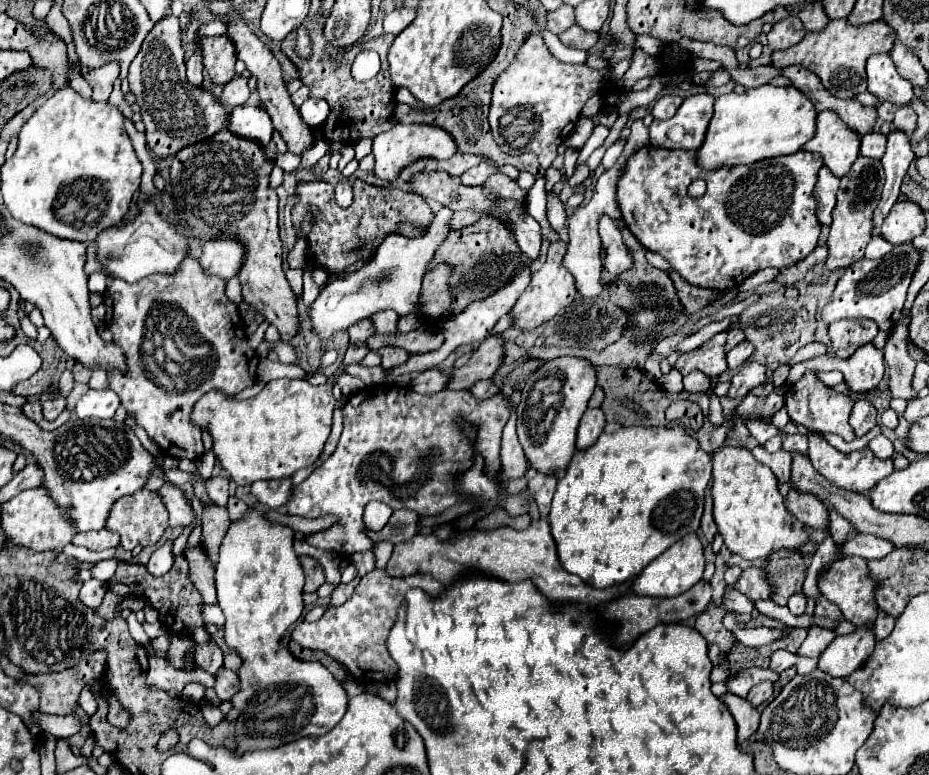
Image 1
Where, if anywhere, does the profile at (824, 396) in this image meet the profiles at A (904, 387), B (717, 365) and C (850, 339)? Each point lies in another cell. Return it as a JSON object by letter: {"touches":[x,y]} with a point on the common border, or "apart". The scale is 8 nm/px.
{"A":"apart","B":"apart","C":"apart"}

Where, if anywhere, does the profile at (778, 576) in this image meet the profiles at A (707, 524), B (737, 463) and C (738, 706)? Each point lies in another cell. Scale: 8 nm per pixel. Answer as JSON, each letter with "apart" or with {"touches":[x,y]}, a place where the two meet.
{"A":"apart","B":{"touches":[781,549]},"C":"apart"}

